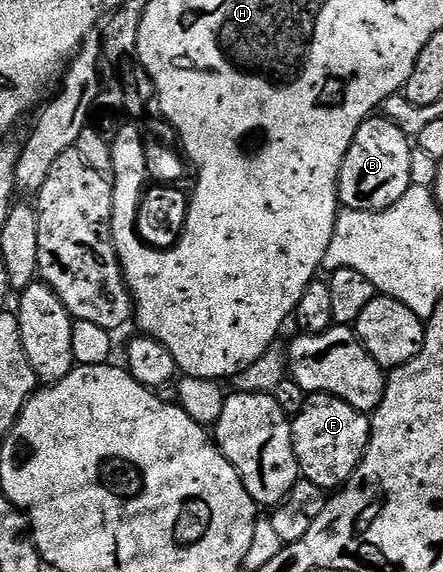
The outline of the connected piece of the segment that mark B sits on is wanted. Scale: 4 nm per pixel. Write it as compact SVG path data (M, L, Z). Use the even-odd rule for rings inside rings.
M370 117L359 125L351 149L343 157L343 165L337 182L337 198L346 211L382 211L407 189L413 186L411 181L411 153L414 144L410 136L403 133L392 121L384 117Z

